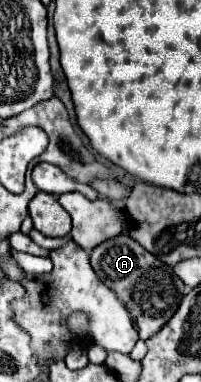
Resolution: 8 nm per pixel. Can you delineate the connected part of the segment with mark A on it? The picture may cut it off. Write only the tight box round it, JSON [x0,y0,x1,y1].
[91,233,185,341]

